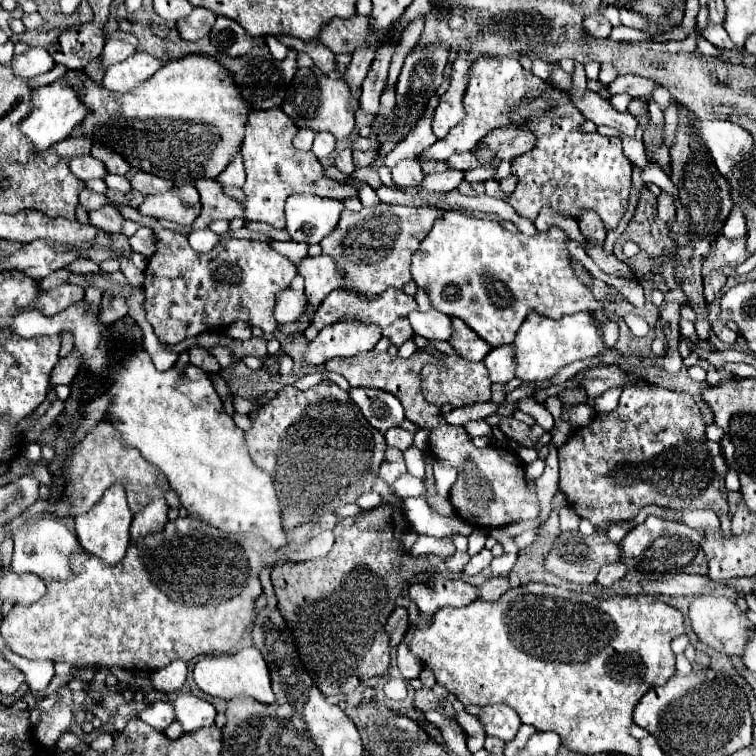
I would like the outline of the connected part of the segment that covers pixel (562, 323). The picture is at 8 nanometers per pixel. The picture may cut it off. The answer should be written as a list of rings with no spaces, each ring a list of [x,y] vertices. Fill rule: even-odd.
[[[531,312],[529,318],[521,324],[513,348],[515,348],[515,378],[519,378],[521,384],[535,384],[537,390],[549,388],[551,386],[549,380],[553,380],[563,366],[573,364],[577,360],[599,358],[607,350],[605,340],[603,336],[597,334],[597,326],[589,312],[577,312],[571,316],[563,316],[559,320],[551,320],[539,316],[537,312]]]

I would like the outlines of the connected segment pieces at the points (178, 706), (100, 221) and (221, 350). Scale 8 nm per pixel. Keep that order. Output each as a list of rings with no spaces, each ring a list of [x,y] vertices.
[[[179,694],[171,706],[175,710],[175,720],[183,726],[185,734],[215,724],[215,708],[193,694]]]
[[[111,204],[103,206],[103,208],[97,208],[93,212],[89,212],[89,222],[105,232],[121,232],[121,222],[123,222],[123,216],[119,214],[119,210]]]
[[[213,346],[213,350],[209,350],[209,352],[217,358],[217,362],[221,364],[221,368],[227,368],[227,366],[233,366],[235,364],[231,352],[225,346]]]

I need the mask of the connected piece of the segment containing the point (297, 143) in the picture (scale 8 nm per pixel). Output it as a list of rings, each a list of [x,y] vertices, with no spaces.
[[[299,130],[297,136],[293,138],[293,146],[295,146],[297,150],[309,150],[313,138],[315,138],[315,132],[313,132],[313,130]]]

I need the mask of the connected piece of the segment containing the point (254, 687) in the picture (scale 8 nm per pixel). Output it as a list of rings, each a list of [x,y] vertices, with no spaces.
[[[255,646],[243,648],[237,654],[219,654],[219,656],[205,656],[195,664],[193,678],[199,686],[209,696],[231,700],[231,698],[253,698],[263,704],[275,702],[275,694],[271,690],[271,680],[269,680],[269,668],[261,656],[261,652]]]

